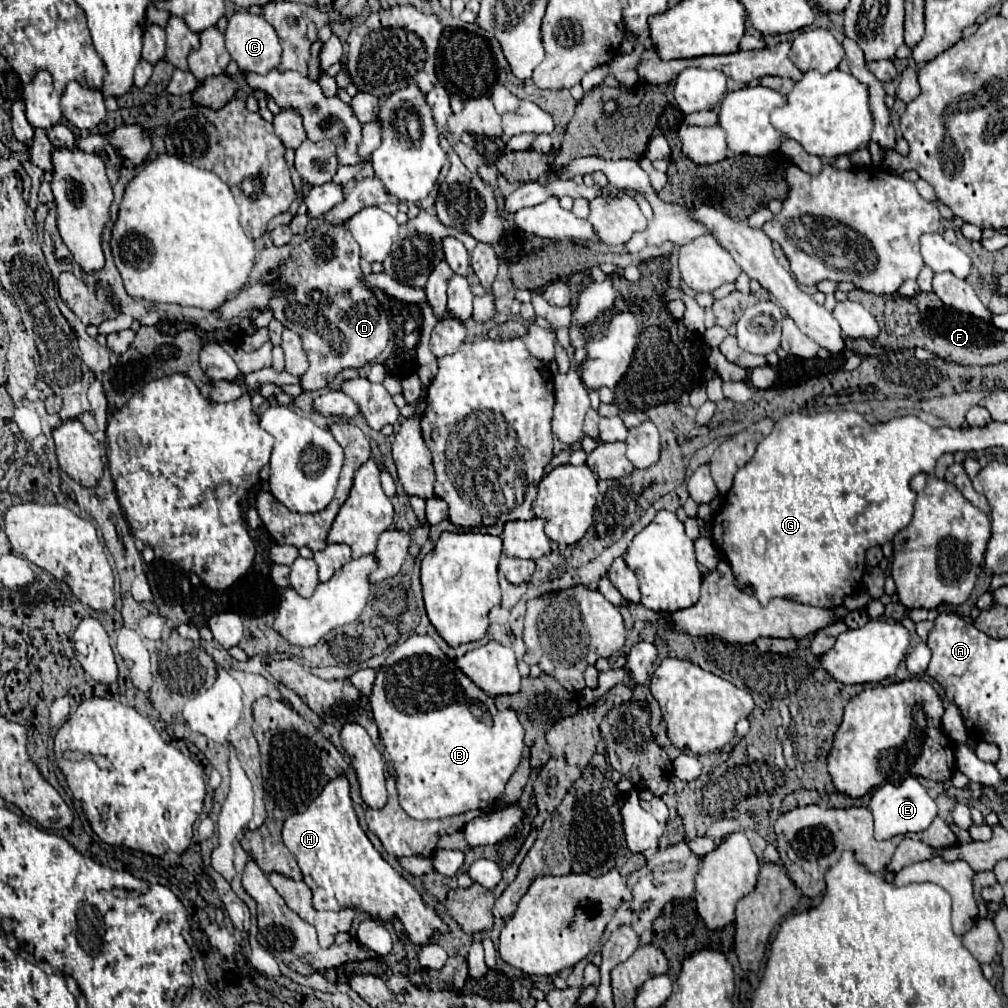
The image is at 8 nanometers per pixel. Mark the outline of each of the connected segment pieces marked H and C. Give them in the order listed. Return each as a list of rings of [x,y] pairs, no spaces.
[[[336,777],[324,791],[308,805],[304,813],[296,813],[284,821],[282,829],[284,845],[296,857],[304,883],[314,893],[314,907],[320,911],[334,911],[346,905],[360,907],[368,915],[382,919],[398,917],[404,923],[404,931],[414,945],[430,941],[434,931],[446,933],[448,927],[428,907],[410,881],[398,875],[374,849],[366,833],[360,829],[348,791],[348,779]]]
[[[236,11],[230,17],[224,35],[226,35],[226,49],[232,55],[232,59],[238,63],[240,71],[266,75],[270,69],[278,67],[280,57],[282,57],[280,39],[278,39],[274,27],[262,15],[254,15],[250,11]]]

